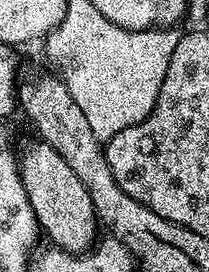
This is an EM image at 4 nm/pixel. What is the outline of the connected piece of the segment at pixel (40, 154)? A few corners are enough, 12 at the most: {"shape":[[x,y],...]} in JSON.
{"shape":[[54,147],[19,154],[45,238],[68,253],[97,240],[94,203]]}

